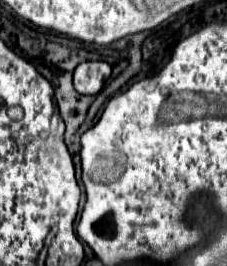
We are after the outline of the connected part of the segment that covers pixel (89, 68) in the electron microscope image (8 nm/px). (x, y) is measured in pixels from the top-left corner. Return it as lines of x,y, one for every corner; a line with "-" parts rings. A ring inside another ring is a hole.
84,61
74,71
74,85
76,91
82,95
96,95
106,79
110,77
112,69
106,61

